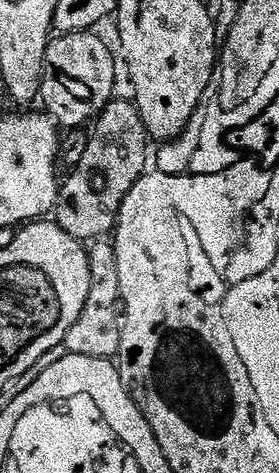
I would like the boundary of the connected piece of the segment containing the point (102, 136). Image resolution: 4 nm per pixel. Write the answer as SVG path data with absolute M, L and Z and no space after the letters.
M111 100L106 106L106 109L98 116L96 123L93 125L92 133L90 134L90 143L88 148L84 152L84 156L79 158L76 165L73 167L74 175L70 179L61 183L58 191L58 204L52 211L53 221L57 222L60 228L64 228L64 232L68 232L68 236L77 238L79 242L83 244L93 243L95 240L102 240L107 237L113 231L114 227L118 225L118 213L120 208L124 204L126 198L131 197L134 193L134 185L138 183L143 174L147 173L148 166L146 166L146 142L148 143L148 135L144 128L144 120L140 116L137 105L133 101L127 100L127 102L118 102L119 100Z

